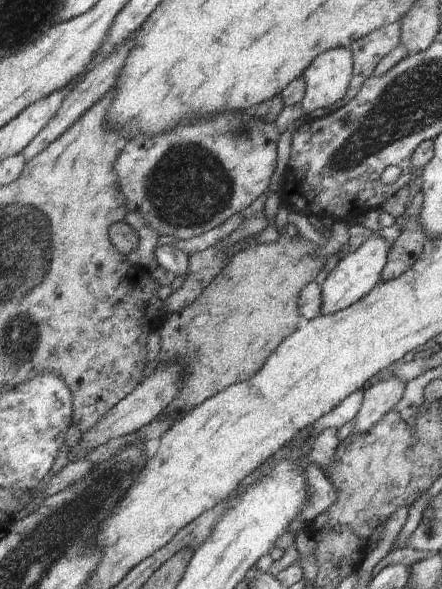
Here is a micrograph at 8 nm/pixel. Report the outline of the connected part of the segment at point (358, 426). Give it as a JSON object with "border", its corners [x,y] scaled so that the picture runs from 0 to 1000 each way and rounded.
{"border":[[[903,642],[873,645],[860,652],[842,655],[835,662],[826,664],[826,679],[821,684],[819,698],[814,705],[801,715],[801,732],[805,735],[817,733],[810,740],[817,742],[824,735],[835,733],[846,722],[855,722],[864,711],[878,705],[887,694],[894,694],[894,688],[907,679],[912,672],[919,650],[910,649]]]}

